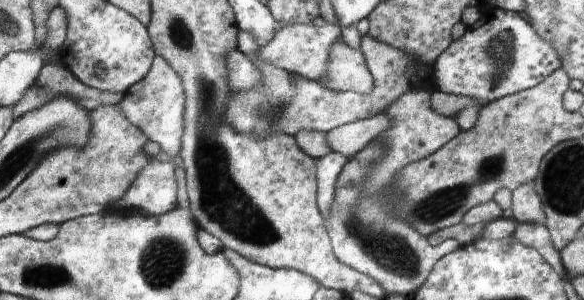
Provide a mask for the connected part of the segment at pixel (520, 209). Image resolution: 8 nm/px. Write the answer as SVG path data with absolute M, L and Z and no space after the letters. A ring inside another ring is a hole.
M527 182L511 191L513 218L519 223L545 223L546 215L543 209L542 198L535 191L534 184Z

